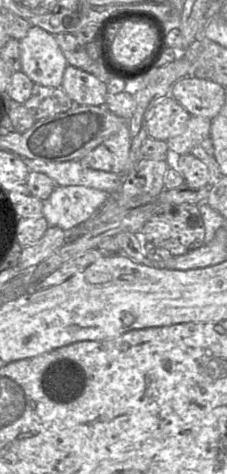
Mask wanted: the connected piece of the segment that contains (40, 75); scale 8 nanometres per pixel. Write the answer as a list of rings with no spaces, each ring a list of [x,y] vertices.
[[[32,26],[20,41],[21,71],[34,84],[45,87],[60,87],[67,60],[55,35],[40,27]]]

